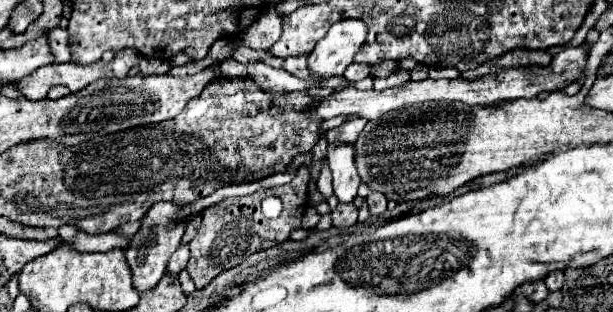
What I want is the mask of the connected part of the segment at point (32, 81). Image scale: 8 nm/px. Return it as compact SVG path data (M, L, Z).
M99 61L95 65L75 65L75 63L51 63L39 67L33 75L17 81L21 93L29 99L43 99L51 85L67 85L71 91L79 91L99 77L109 77L110 63Z

